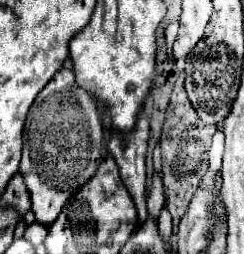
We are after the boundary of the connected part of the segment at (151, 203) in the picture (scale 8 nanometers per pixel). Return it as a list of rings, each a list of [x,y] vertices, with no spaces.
[[[153,172],[153,176],[151,176],[151,190],[147,192],[147,210],[149,210],[151,218],[157,220],[163,202],[165,202],[165,196],[163,196],[163,182],[161,182],[161,176],[159,176],[157,172]]]

